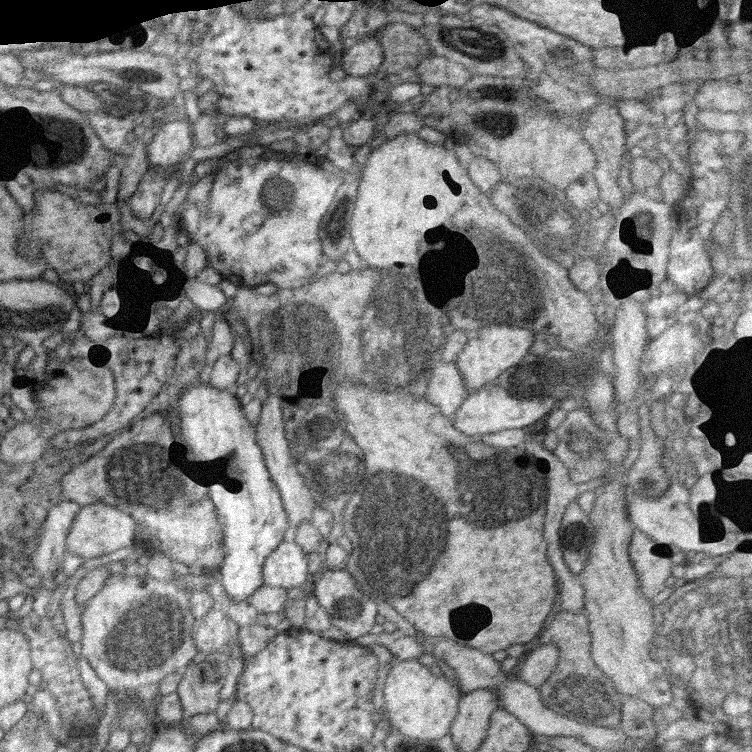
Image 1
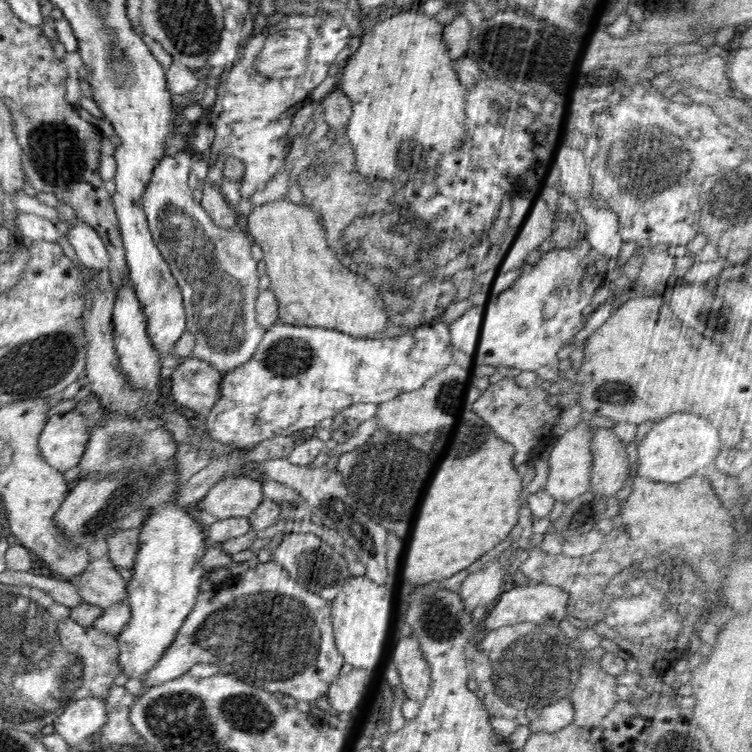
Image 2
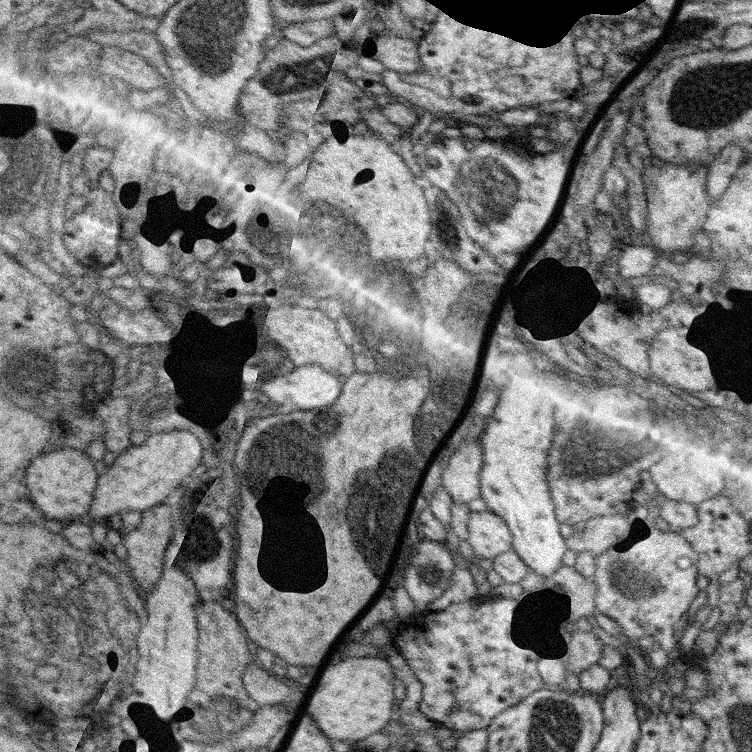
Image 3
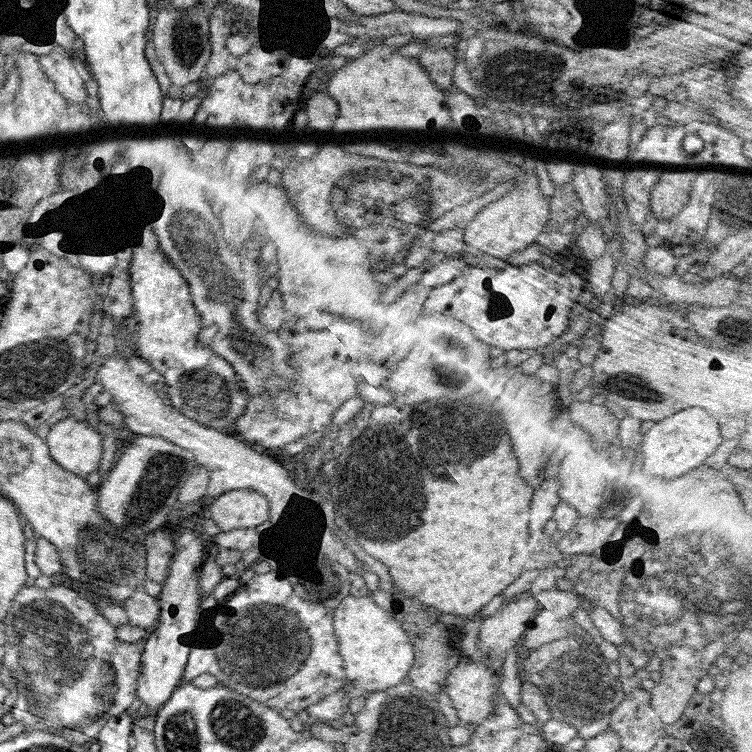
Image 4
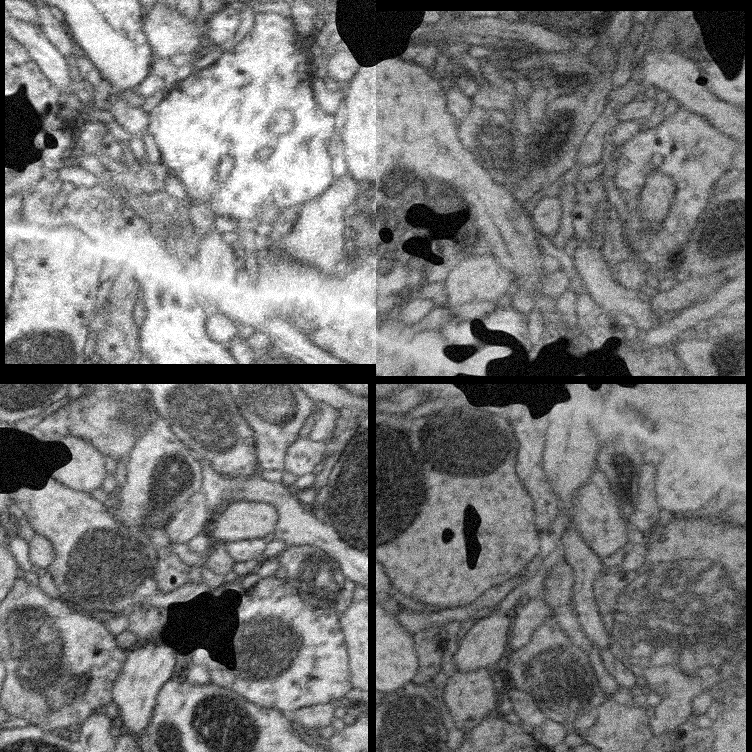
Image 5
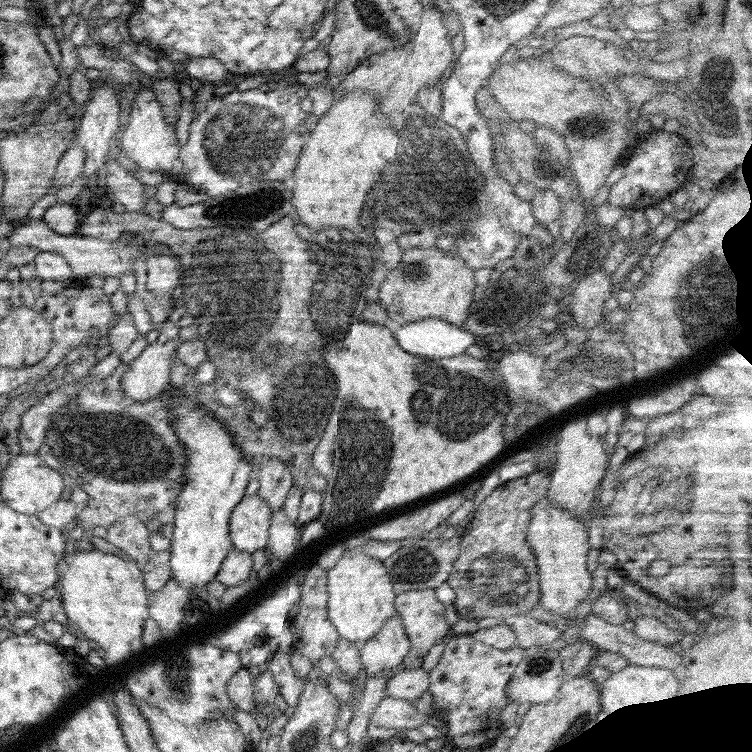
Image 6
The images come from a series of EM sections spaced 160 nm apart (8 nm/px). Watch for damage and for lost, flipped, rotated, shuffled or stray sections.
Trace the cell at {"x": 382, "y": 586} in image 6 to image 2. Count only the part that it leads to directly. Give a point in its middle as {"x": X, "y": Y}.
{"x": 368, "y": 630}

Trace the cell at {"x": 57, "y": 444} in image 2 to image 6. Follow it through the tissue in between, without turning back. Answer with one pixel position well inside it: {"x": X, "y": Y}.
{"x": 31, "y": 484}

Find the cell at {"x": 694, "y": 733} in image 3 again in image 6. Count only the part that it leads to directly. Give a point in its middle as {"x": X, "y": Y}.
{"x": 93, "y": 746}

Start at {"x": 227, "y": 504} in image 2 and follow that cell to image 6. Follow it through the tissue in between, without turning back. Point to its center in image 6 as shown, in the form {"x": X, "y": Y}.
{"x": 251, "y": 522}

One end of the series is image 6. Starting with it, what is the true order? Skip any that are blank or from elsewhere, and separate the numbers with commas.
6, 3, 1, 5, 4, 2

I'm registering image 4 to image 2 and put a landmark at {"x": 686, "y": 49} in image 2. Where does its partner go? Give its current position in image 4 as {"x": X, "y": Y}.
{"x": 699, "y": 66}

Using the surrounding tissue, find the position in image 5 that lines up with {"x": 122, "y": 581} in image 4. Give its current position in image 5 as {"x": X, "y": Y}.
{"x": 112, "y": 584}

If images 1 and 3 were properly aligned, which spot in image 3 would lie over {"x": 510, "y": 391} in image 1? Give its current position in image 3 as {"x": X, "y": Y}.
{"x": 283, "y": 360}

